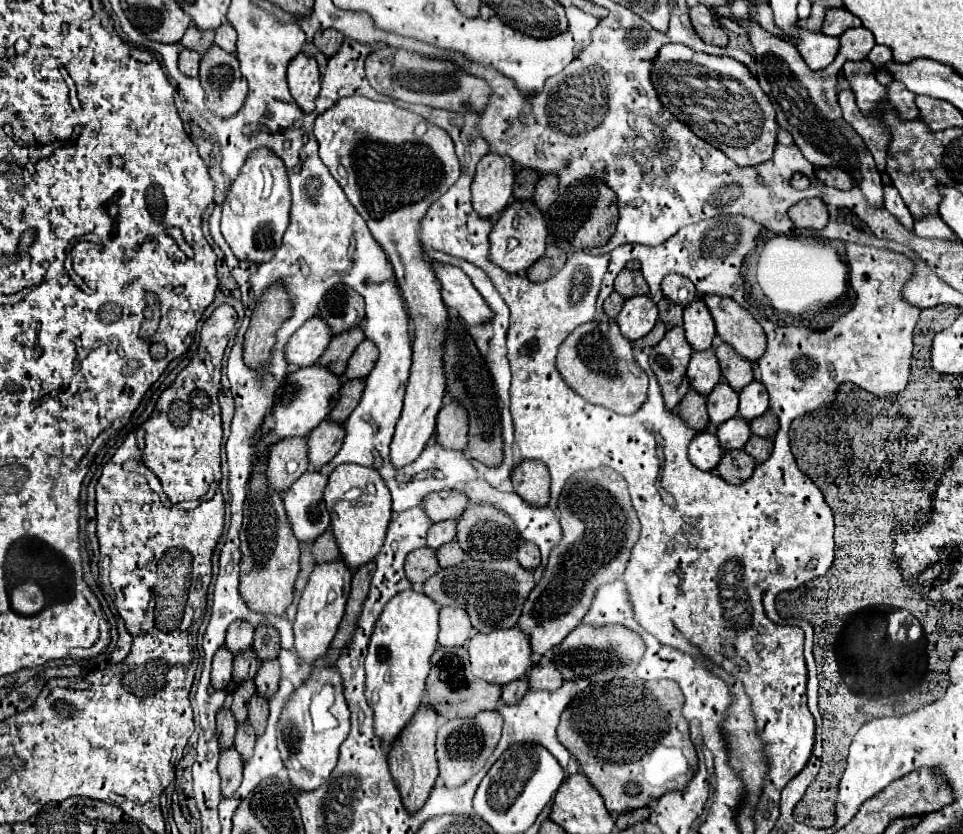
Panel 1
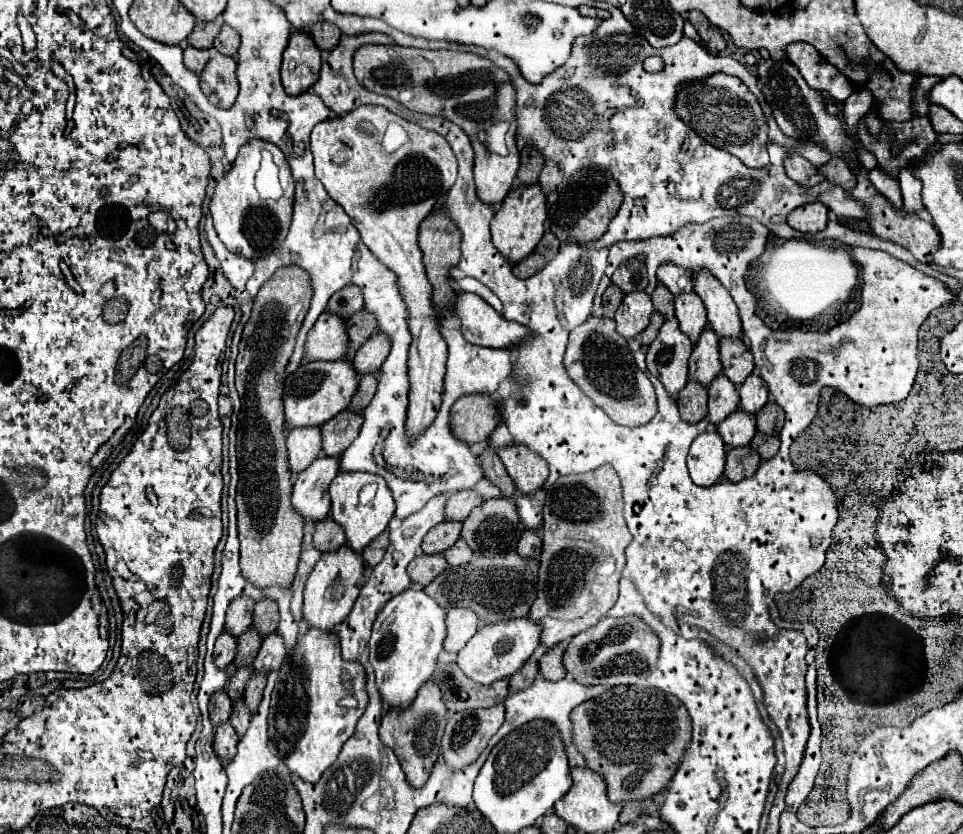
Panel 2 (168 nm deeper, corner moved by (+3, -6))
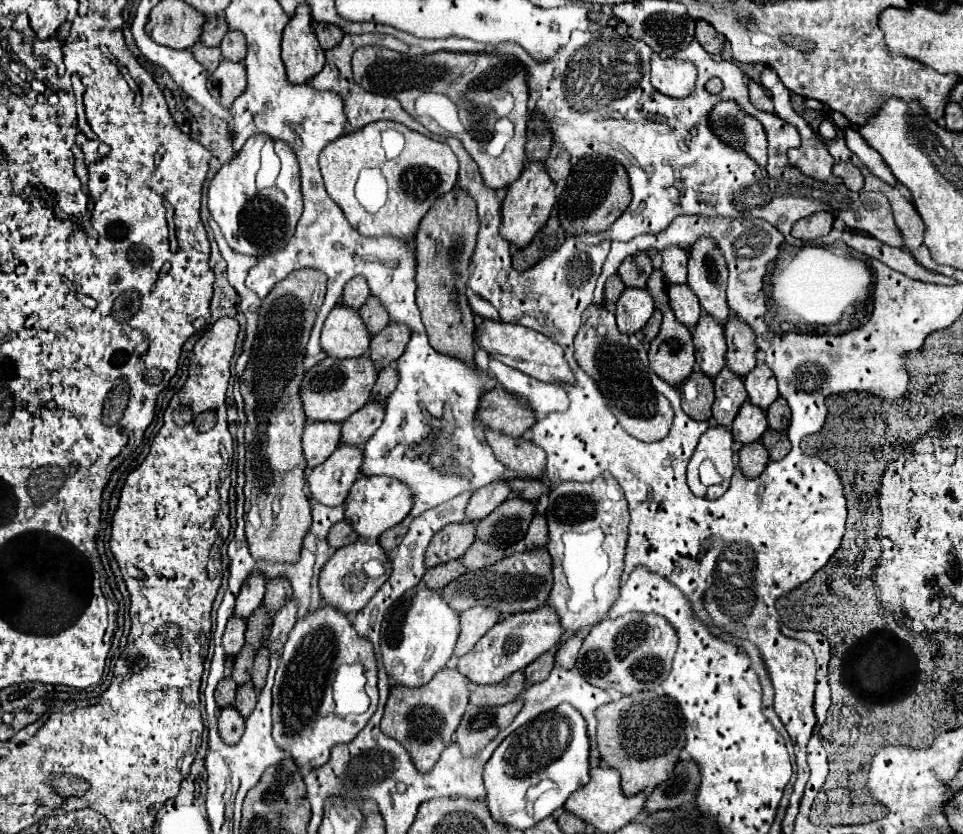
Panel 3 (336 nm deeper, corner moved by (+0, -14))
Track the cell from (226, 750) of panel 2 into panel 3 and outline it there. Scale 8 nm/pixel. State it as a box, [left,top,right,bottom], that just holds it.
[218,707,244,745]

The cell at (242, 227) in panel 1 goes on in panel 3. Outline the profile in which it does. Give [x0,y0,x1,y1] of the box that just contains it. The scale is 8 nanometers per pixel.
[208,135,302,255]

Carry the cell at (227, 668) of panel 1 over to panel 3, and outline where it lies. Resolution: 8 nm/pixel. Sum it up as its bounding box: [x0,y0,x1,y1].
[222,615,246,655]

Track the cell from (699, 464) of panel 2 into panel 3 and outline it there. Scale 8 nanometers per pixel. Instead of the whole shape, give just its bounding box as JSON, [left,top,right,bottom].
[687,427,734,499]

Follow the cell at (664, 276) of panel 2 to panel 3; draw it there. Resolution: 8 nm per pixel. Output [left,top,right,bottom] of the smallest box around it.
[662,245,688,283]

